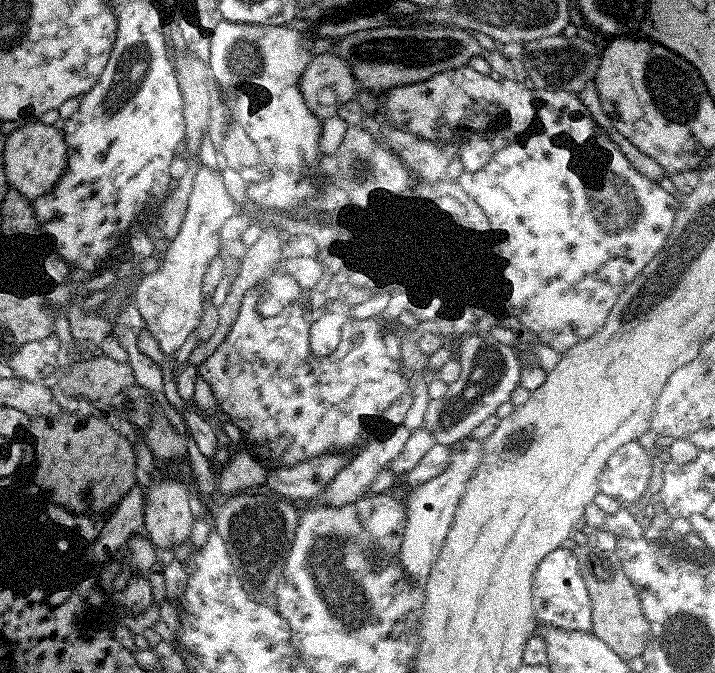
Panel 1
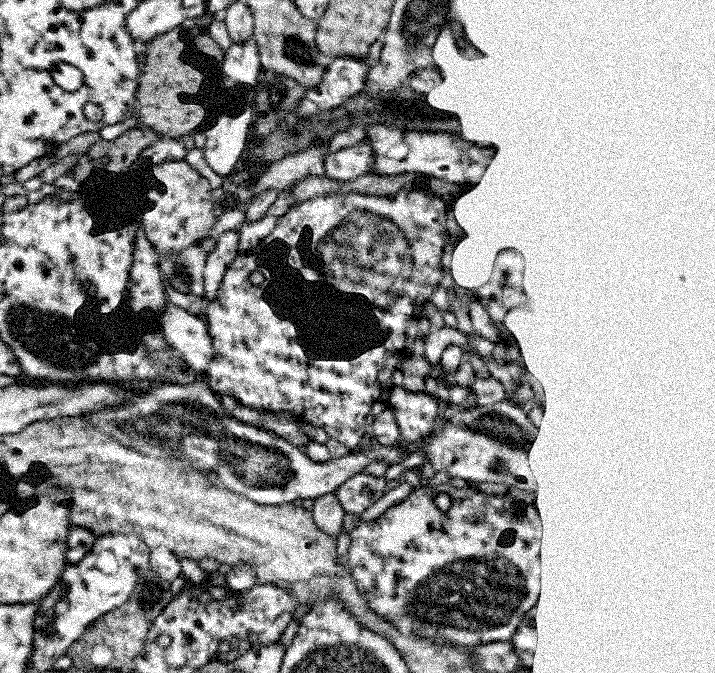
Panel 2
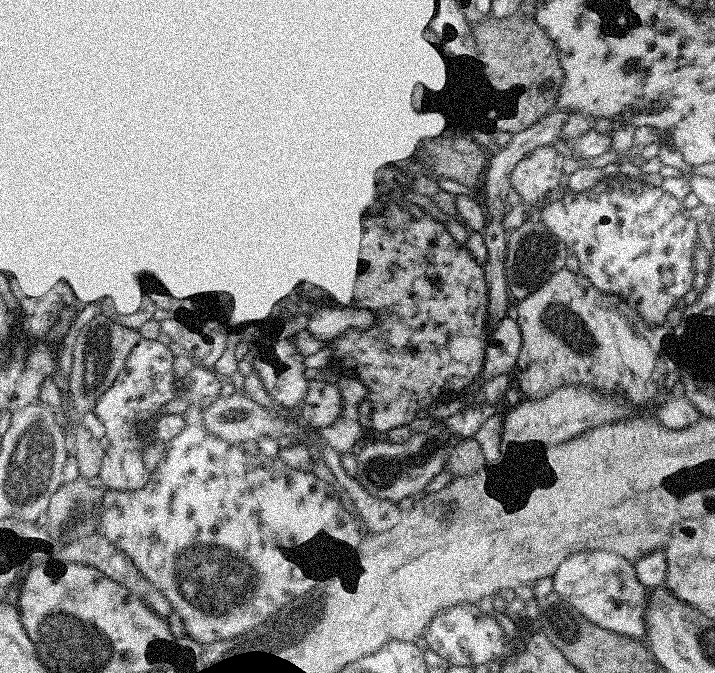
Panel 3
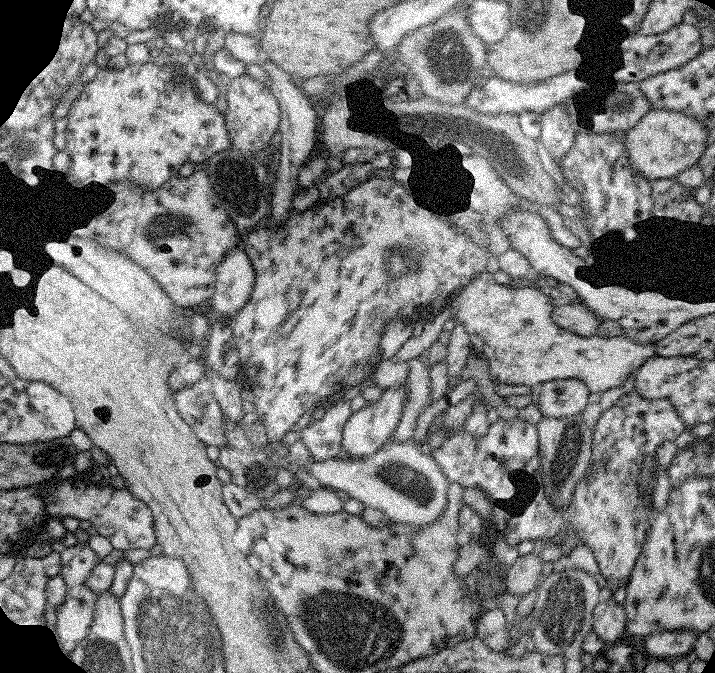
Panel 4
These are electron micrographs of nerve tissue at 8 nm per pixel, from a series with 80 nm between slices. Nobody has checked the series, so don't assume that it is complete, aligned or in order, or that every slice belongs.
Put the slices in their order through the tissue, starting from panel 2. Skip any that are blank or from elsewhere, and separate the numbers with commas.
2, 4, 3, 1

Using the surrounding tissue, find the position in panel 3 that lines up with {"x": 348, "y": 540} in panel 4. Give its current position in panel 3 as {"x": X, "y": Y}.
{"x": 265, "y": 491}

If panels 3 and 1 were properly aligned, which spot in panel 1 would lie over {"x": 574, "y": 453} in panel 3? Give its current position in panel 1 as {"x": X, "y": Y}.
{"x": 450, "y": 565}

